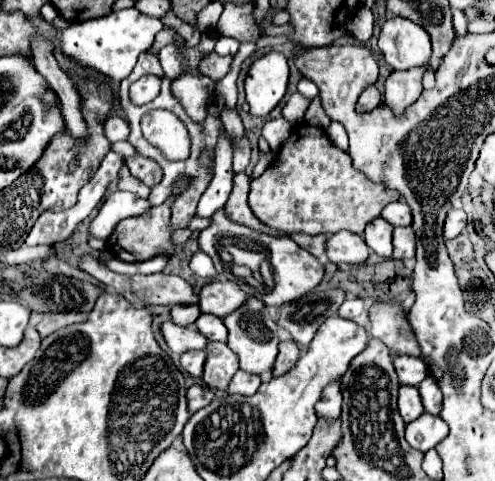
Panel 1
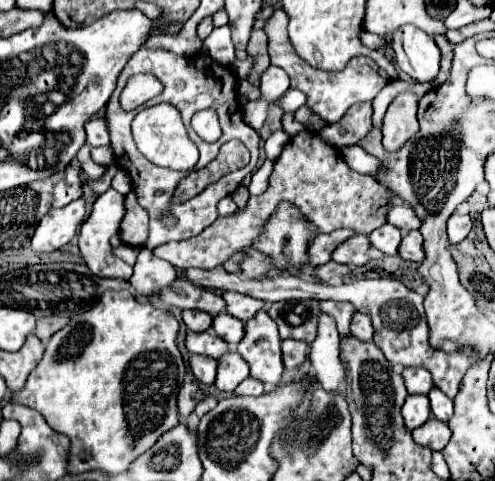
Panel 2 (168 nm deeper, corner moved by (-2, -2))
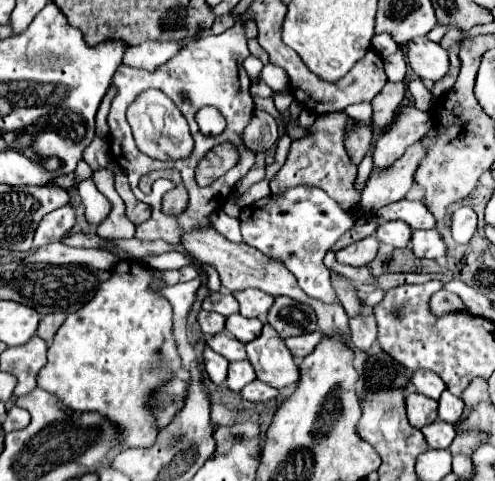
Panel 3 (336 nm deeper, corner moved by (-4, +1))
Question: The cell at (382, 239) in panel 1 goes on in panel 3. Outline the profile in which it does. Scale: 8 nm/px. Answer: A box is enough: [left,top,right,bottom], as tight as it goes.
[376,223,412,247]

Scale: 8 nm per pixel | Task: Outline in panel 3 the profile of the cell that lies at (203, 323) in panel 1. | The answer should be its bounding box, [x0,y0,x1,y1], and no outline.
[226,313,264,343]

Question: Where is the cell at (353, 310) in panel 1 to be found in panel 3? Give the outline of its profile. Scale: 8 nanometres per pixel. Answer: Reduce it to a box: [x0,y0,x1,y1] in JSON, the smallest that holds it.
[350,311,376,351]

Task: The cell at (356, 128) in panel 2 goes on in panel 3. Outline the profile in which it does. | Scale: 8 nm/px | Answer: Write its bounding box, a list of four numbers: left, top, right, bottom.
[346,123,372,165]

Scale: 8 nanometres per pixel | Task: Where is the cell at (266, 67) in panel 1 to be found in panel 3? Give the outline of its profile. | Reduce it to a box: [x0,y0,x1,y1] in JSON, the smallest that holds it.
[260,63,288,91]

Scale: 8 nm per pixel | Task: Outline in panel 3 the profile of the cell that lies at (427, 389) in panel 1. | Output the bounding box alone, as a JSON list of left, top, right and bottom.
[438,391,464,423]

